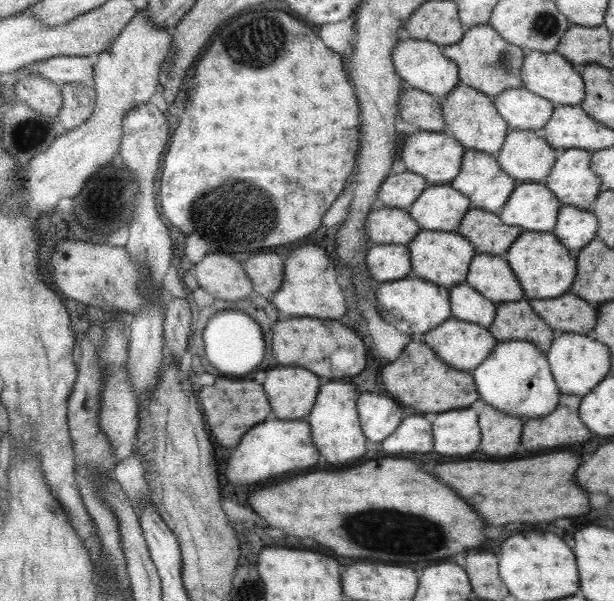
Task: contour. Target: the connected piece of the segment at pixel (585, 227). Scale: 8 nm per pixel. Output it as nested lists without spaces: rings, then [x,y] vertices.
[[[561,205],[551,233],[568,250],[580,250],[597,237],[598,221],[594,214],[570,205]]]

